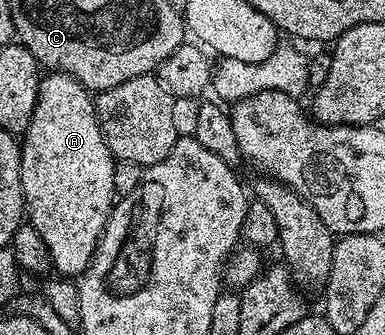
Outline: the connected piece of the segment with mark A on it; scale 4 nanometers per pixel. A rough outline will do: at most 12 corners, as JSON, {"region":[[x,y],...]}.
{"region":[[39,83],[21,188],[54,273],[81,276],[117,201],[95,98]]}

